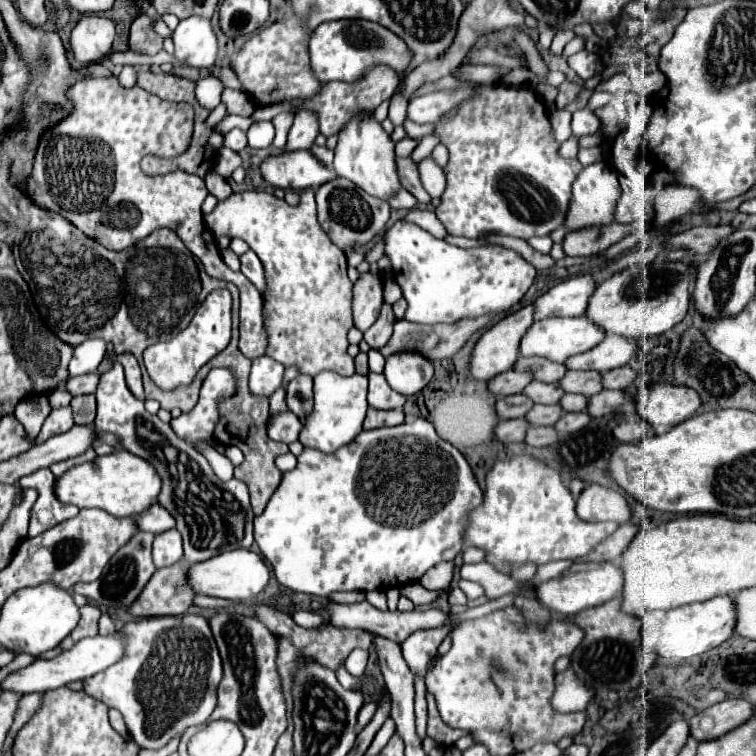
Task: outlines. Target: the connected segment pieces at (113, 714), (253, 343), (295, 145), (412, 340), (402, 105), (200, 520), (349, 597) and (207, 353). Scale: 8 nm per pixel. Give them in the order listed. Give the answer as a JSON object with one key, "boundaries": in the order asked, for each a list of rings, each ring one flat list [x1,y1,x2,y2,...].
{"boundaries":[[[108,709,108,713,110,713,110,723,112,723,112,727,128,741,130,735,128,735,128,731,126,731,126,725,124,725,124,721,122,721,122,715,120,715,116,709]],[[82,75,72,85,66,87,66,97,72,101,72,111,68,117,60,119,50,131,46,131,40,137,40,143,34,153,34,167,28,179,20,183,20,189,42,209,56,211,68,221,72,221,78,229,82,229,88,237,100,241,104,247,120,251,128,249,130,245,138,243,140,239,148,237,152,231,160,227,170,227,178,231,178,237,184,241,184,245,196,255,204,267,206,273,232,281,240,289,240,351,244,357,254,359,264,355,268,347,268,335,264,327,264,299,248,279,240,271,232,271,220,255,220,247,214,241,214,235,204,225,202,219,202,203,208,195,208,189,204,187,204,181,198,175,176,171,165,175,144,175,140,169,140,159,146,153,154,153,160,157,172,157,176,153,182,153,188,149,190,135,192,135,192,119,194,109,188,103,170,103,162,101,156,95,150,95,148,91,134,87,124,89,118,83,118,77,90,77]],[[302,111,294,117,294,125,288,133,288,143,284,151,298,151,298,149,310,149,314,145,314,139,318,135,318,121,314,113]],[[480,317,480,319,464,319,460,323,454,323,454,325,444,325,444,323,438,323,438,325,416,325,416,323,410,323,410,321,396,321,394,323,394,333,390,337,390,341,380,347,378,351,384,355,384,357,390,357,390,355,396,355,396,353,420,353,424,359,430,359,430,361,436,361,436,359,450,359,458,349,464,347,464,343,470,339,472,333,476,333,478,329,482,329,492,317]],[[394,95,390,99,390,111,388,111,388,119,394,123,394,125,402,125,404,119,406,119,406,105,408,101,404,101,404,97,400,95]],[[118,361,114,363,114,367,110,371,100,375,100,383,96,389,96,401,98,401,98,415,94,421,96,427,102,431,120,435,122,449,150,461,156,467,158,475,162,477,162,491,160,491,158,503,164,505,176,519,176,529,180,531,180,535,184,539,184,561,186,563,200,563,200,561,206,561,218,553,234,551,240,547,248,549,254,543,254,535,252,535,254,513,252,513,252,507,248,501,248,487,238,479,230,479,230,481,222,483,210,469,208,461,200,453,196,453,190,443,176,437,176,433,172,431,172,427,168,423,162,423,156,415,148,413,144,409,144,401,138,401,126,387,124,371]],[[356,591,356,593,334,593,334,595,330,595,330,599,334,603,358,603,358,601,364,601,366,597,364,597,364,593]],[[228,289,212,291,206,301,197,309,188,325,169,341,156,343,144,351,144,365,150,379,164,391,172,391,176,387,186,387,192,383,196,373,202,365,206,365,216,353,224,351,230,341,230,327,232,327,232,297]]]}

